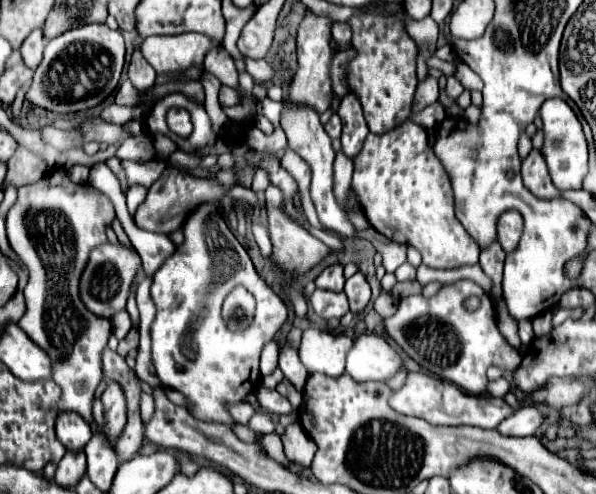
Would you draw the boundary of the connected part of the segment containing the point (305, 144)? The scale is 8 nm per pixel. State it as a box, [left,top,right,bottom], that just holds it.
[281,97,355,237]

